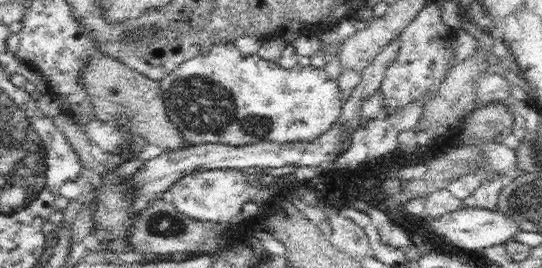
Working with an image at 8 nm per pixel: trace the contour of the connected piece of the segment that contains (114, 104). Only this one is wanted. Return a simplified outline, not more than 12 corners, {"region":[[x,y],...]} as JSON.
{"region":[[109,54],[84,73],[100,121],[164,153],[194,146],[160,82]]}

